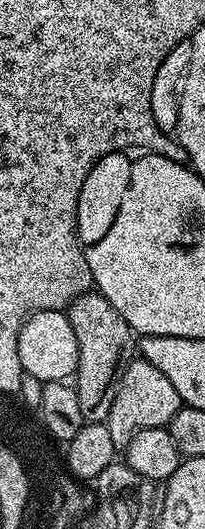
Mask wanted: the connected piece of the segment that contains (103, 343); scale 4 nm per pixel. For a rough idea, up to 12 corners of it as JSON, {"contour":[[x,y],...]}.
{"contour":[[99,291],[65,309],[77,334],[81,418],[104,423],[133,352],[129,322]]}

